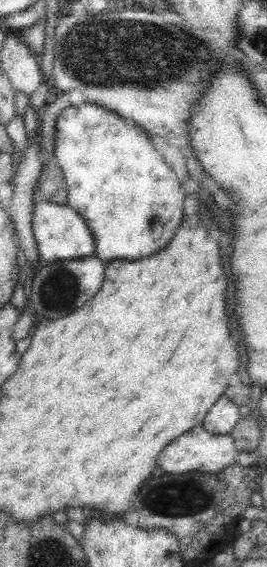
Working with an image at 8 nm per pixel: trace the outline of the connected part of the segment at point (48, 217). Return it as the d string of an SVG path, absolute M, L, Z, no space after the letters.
M36 194L33 210L31 210L31 228L40 259L45 264L55 262L55 260L65 260L65 258L95 255L95 239L90 226L81 214L70 206L39 198Z

